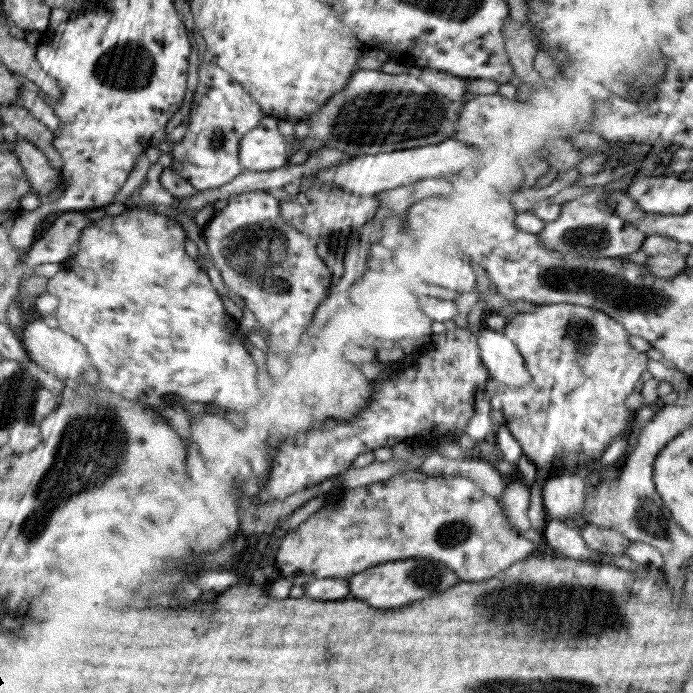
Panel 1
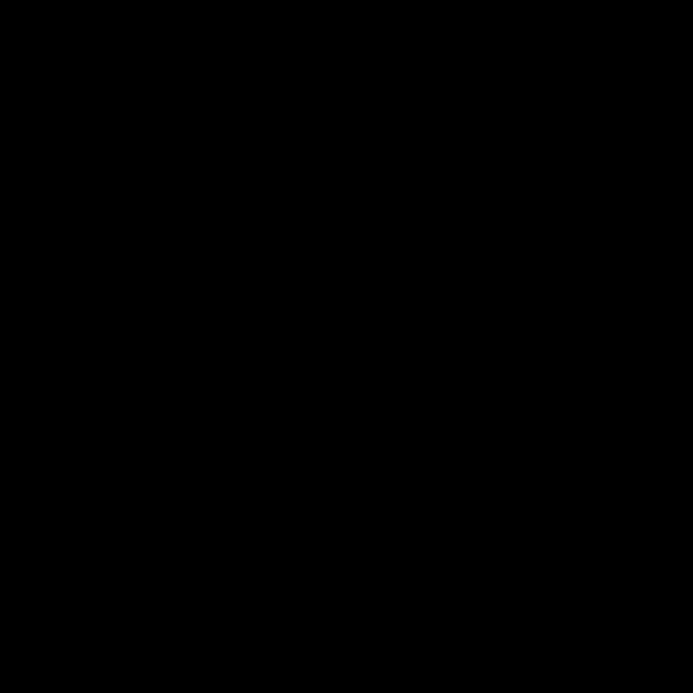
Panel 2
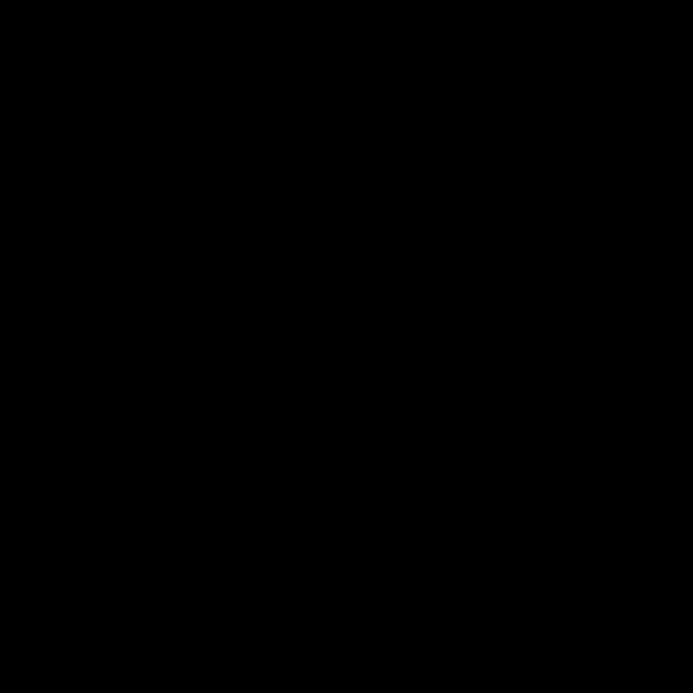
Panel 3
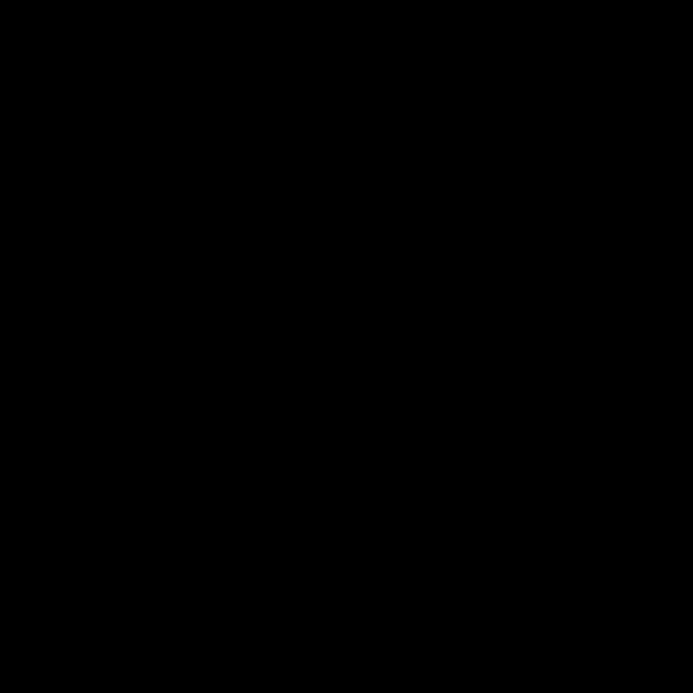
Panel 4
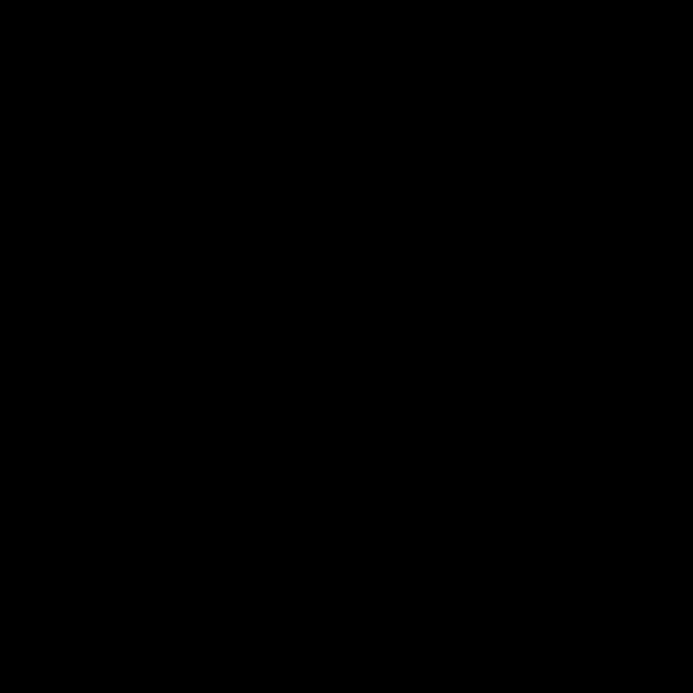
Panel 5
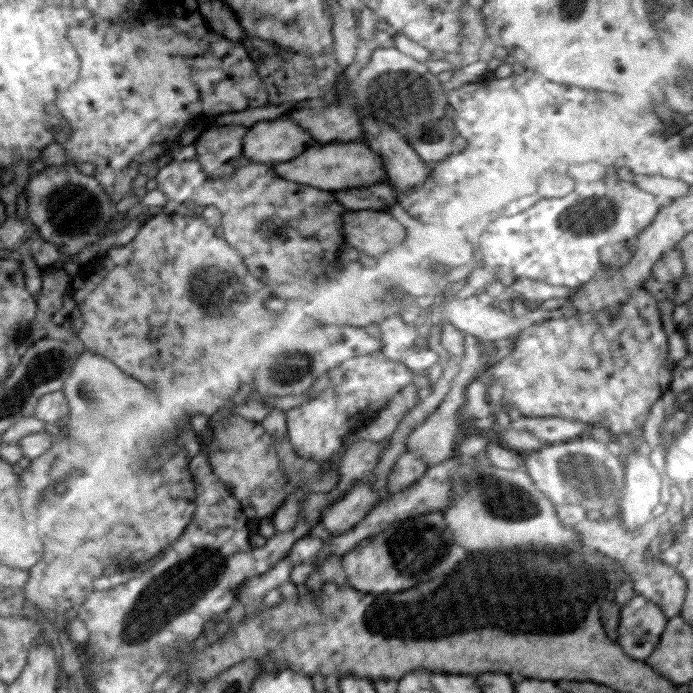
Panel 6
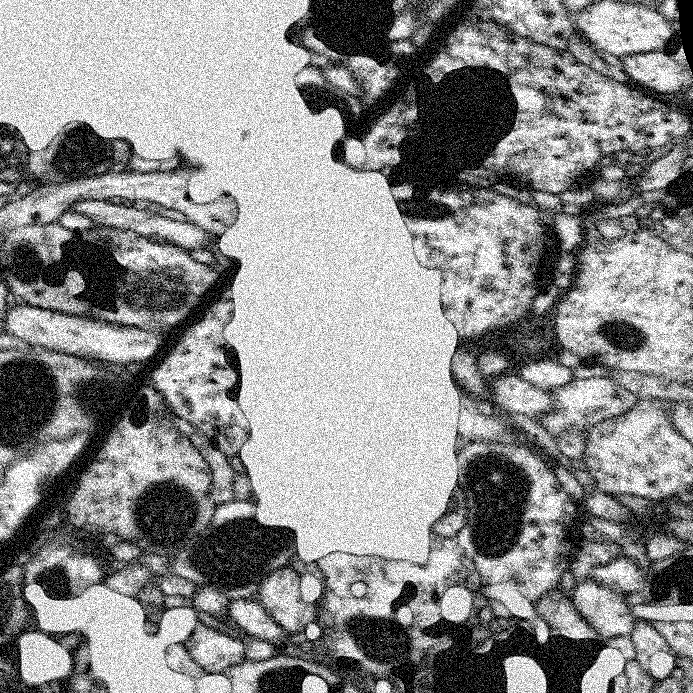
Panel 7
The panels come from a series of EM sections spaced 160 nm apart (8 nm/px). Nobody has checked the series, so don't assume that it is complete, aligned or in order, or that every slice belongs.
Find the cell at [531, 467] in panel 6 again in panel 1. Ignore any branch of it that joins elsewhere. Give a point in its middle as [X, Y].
[567, 497]

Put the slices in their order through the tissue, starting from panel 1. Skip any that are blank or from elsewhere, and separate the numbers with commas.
1, 6, 7

